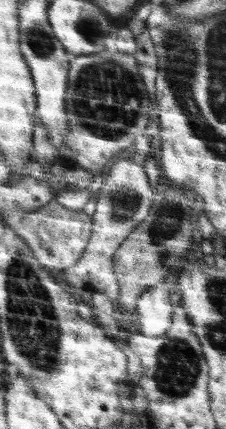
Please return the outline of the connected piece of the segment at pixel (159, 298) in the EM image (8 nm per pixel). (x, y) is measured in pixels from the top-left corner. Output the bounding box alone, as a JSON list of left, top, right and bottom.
[135,285,171,337]

